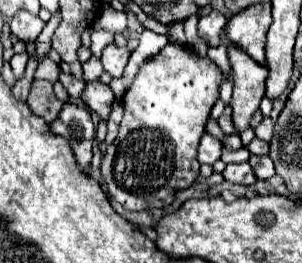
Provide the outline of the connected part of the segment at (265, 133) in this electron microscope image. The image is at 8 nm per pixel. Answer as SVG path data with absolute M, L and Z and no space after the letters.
M264 117L262 123L260 123L258 129L256 129L256 137L262 139L262 141L270 141L272 135L274 135L274 123L272 123L270 117Z

